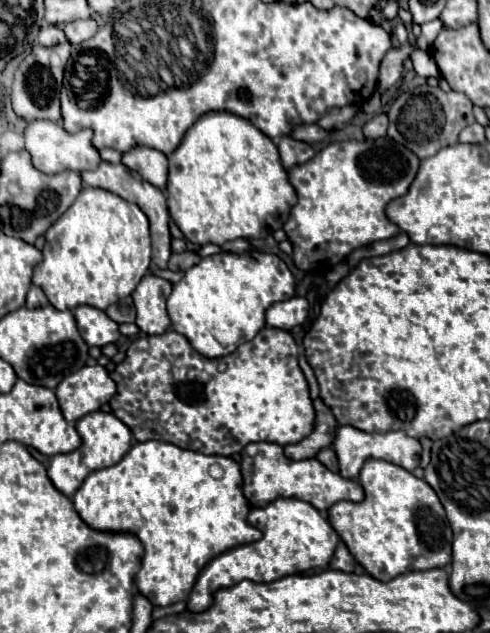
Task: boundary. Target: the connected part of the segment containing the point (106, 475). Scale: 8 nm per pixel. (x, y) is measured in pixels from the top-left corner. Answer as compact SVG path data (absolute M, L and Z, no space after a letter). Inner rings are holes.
M165 441L135 443L117 463L93 471L73 497L81 519L99 531L133 531L143 547L143 569L137 589L155 605L187 599L201 569L217 555L261 539L261 531L247 523L249 503L243 495L239 463L231 457L203 455ZM209 465L221 465L223 477L213 479Z

